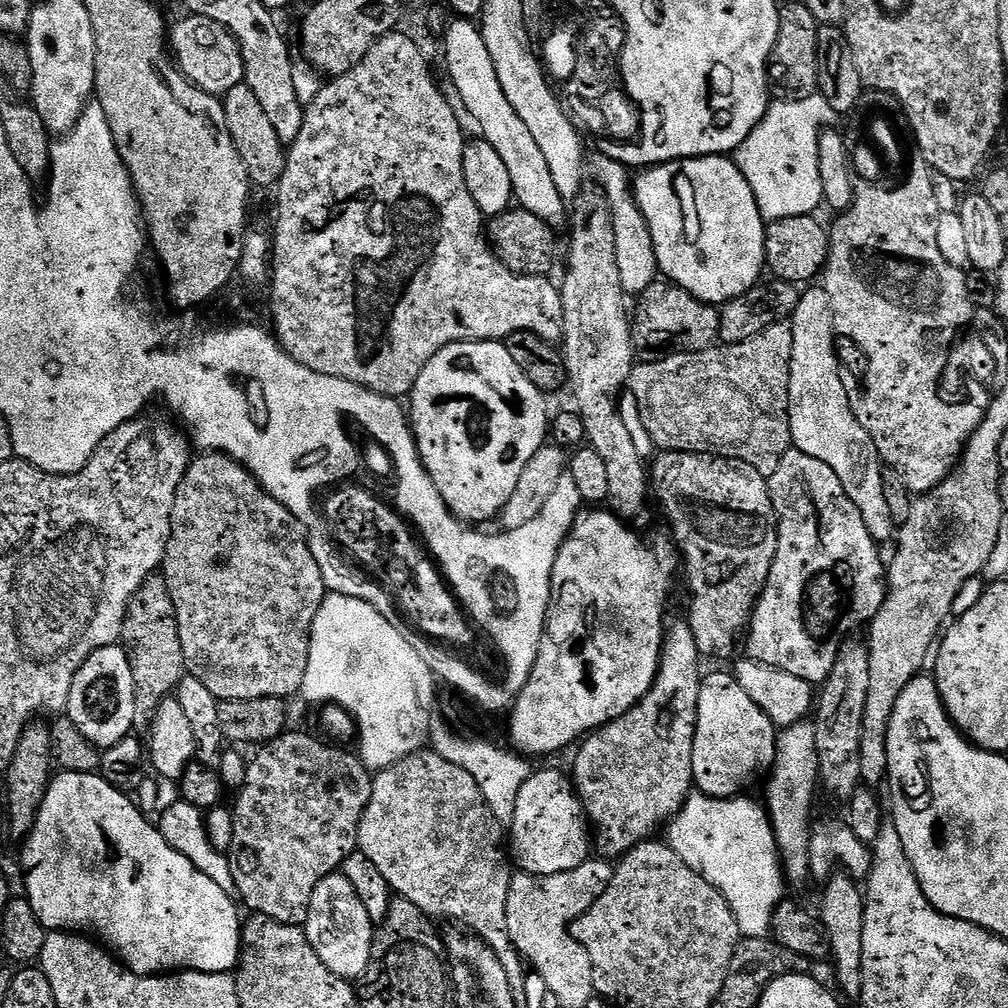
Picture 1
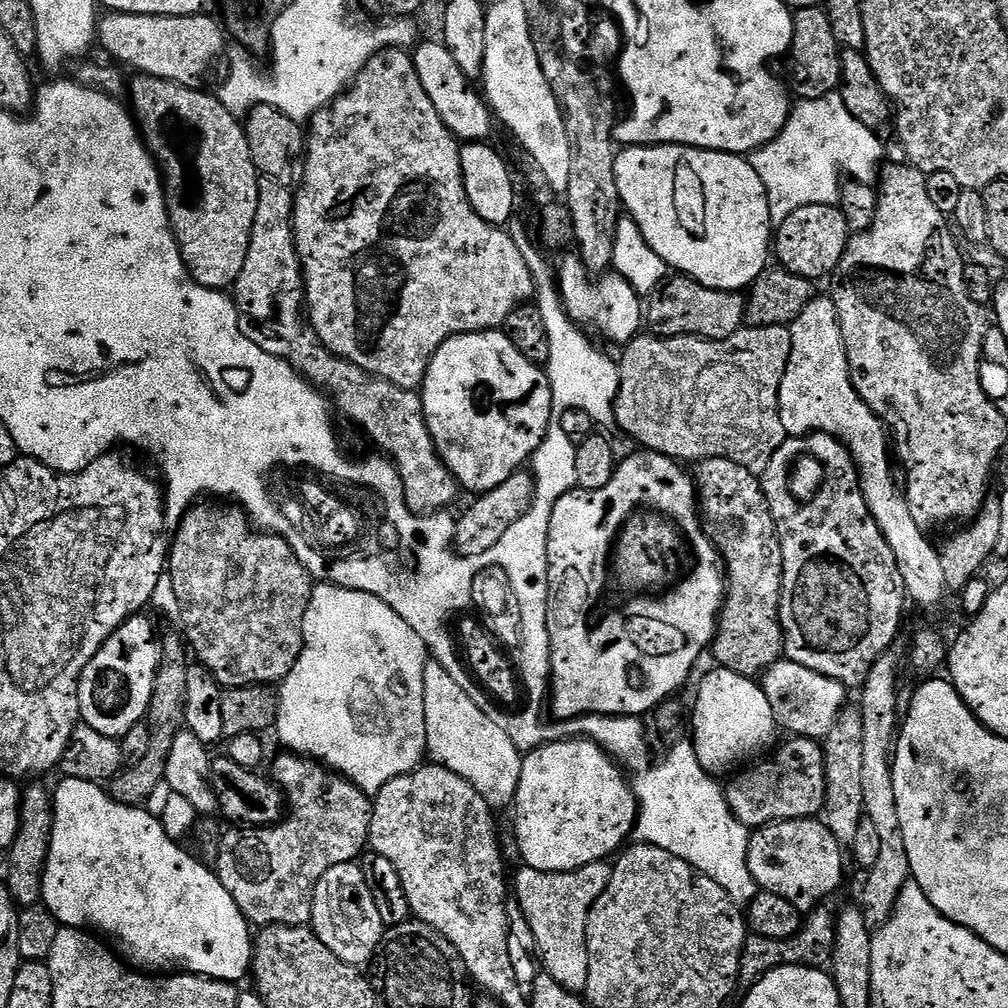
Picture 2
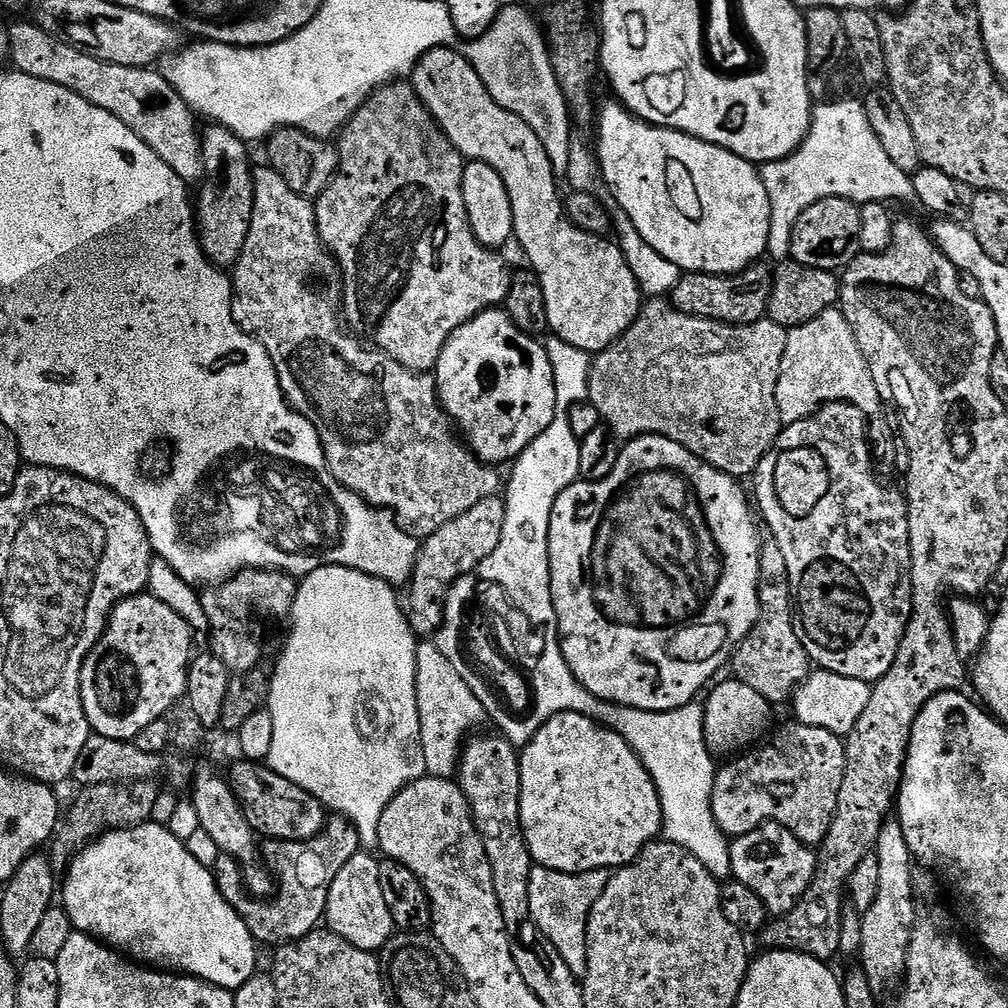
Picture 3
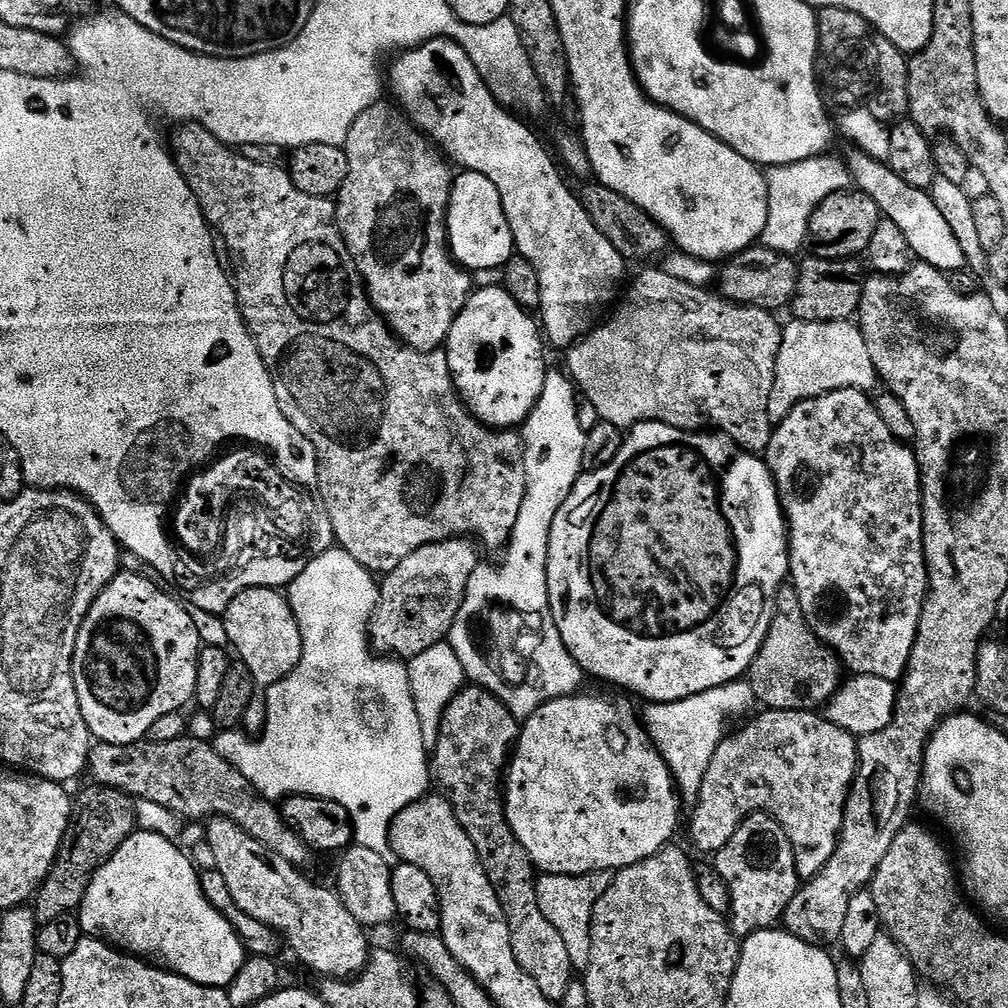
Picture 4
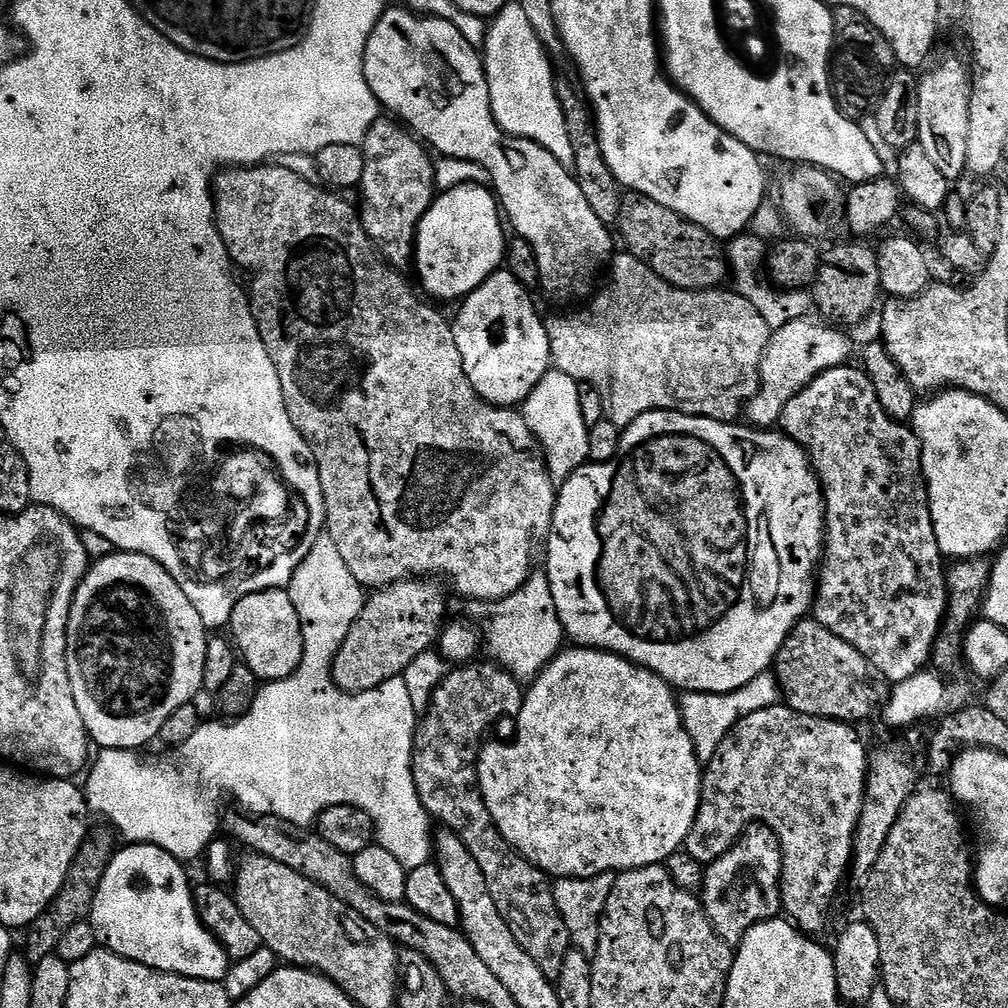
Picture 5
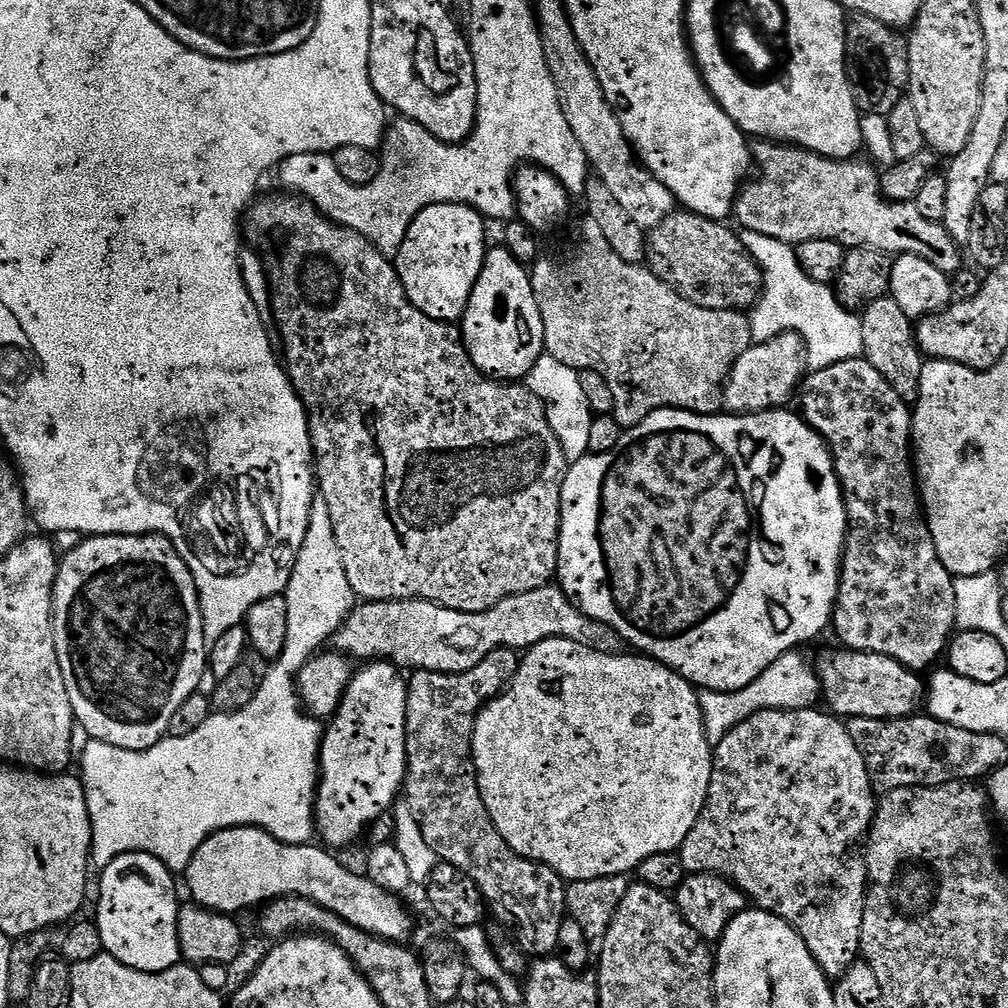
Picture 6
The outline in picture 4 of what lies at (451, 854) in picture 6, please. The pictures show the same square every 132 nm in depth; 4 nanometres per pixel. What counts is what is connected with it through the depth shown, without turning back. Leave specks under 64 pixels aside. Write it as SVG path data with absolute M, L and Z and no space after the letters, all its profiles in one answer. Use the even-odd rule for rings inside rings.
M464 686L442 714L437 746L430 752L430 780L435 791L444 796L446 802L450 802L458 822L462 822L462 830L470 834L470 842L474 842L474 850L478 850L486 878L490 878L490 886L494 886L498 902L506 914L506 922L510 926L510 946L514 946L514 958L518 958L518 966L522 966L522 970L526 970L526 974L534 978L538 990L542 990L546 998L561 1002L574 980L570 953L562 943L558 930L554 930L554 925L548 921L546 914L542 914L542 906L538 906L538 869L526 854L522 842L518 842L514 830L510 830L510 822L504 813L502 773L510 763L514 745L520 738L521 727L521 721L510 710L506 710L506 706L502 706L502 702L494 698L494 694L484 688Z

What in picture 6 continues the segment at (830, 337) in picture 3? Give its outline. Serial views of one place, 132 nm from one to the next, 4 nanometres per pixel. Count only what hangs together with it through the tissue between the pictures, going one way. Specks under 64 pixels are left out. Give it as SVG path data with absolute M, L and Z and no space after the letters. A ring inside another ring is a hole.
M783 332L780 336L776 336L772 340L764 340L763 342L753 343L752 347L750 347L750 348L748 348L746 350L746 354L742 354L742 358L738 358L738 362L734 362L734 366L732 367L732 372L728 376L728 381L726 381L726 383L724 384L723 407L725 409L727 409L727 411L729 413L732 413L732 414L751 414L751 413L754 413L754 412L767 412L769 408L782 408L782 407L785 407L785 405L787 405L789 403L787 400L790 399L791 396L792 396L792 399L793 399L794 393L797 391L798 385L801 383L802 377L805 375L805 372L806 372L806 353L804 351L804 340L802 339L802 337L799 334L797 334L797 332Z

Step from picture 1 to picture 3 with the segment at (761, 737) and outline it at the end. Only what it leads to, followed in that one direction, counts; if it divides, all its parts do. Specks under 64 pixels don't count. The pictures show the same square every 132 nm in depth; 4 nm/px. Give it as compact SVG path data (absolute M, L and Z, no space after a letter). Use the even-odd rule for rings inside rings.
M727 679L716 689L713 687L707 693L708 700L703 701L704 741L709 752L716 758L732 758L751 749L761 739L759 736L764 731L765 733L769 731L768 723L771 722L772 712L774 712L773 705L769 704L766 698L762 698L762 694L750 690L750 686L746 686L741 680Z

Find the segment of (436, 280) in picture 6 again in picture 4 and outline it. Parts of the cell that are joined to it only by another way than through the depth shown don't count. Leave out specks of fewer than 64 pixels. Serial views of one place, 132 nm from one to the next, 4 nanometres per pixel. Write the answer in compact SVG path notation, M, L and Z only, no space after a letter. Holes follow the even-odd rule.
M464 170L453 179L448 203L448 247L453 260L472 274L503 269L514 255L504 203L498 194L498 186L494 186L486 174Z

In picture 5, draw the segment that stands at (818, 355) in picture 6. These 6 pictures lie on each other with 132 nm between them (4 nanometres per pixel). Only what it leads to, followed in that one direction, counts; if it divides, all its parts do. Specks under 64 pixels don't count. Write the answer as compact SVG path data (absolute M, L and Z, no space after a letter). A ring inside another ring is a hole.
M765 202L754 214L750 225L750 232L753 232L757 237L741 234L732 237L726 244L726 259L730 280L736 283L733 284L734 291L742 298L746 298L750 302L750 306L754 306L754 310L758 310L758 314L762 314L762 318L773 330L786 326L795 320L805 319L814 308L811 295L807 291L777 290L766 279L766 244L763 244L760 240L775 241L783 233L780 231L785 231L785 228L786 225L779 207L775 203Z

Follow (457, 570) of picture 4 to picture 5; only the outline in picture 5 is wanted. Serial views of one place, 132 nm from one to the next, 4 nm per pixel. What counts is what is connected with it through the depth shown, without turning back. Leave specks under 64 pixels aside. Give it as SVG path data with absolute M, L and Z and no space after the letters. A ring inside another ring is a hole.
M413 578L373 591L332 659L332 681L343 692L355 694L380 688L382 682L403 676L414 658L437 643L446 623L448 600L440 584L443 583L436 578Z

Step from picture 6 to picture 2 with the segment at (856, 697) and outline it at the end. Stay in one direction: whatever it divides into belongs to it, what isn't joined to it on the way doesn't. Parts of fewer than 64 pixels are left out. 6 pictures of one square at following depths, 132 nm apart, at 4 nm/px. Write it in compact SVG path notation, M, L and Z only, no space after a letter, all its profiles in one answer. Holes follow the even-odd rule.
M722 458L699 461L695 468L694 483L702 505L702 520L726 565L726 595L720 608L720 618L716 621L716 634L712 637L710 656L716 659L715 663L719 667L734 670L734 674L756 678L775 660L781 659L784 651L784 631L780 625L784 563L780 538L776 535L776 523L772 521L757 473Z

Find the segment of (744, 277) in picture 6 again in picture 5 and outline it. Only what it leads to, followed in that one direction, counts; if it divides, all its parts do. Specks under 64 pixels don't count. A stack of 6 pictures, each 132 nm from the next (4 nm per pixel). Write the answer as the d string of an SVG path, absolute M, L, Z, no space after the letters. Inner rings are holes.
M625 195L620 202L619 228L623 247L674 286L691 292L705 292L707 288L720 288L729 275L721 241L702 230L702 226L674 214L674 210L666 210L666 206L658 206L658 202L650 198Z

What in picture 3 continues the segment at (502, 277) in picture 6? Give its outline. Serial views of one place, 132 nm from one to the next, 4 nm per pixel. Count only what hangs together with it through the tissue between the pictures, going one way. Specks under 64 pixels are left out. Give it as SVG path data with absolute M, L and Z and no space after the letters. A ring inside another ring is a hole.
M490 308L463 324L440 352L434 369L440 404L448 413L449 420L462 433L468 447L485 464L501 466L515 461L526 446L530 446L530 442L534 442L534 438L538 438L538 434L542 434L550 422L554 422L558 414L556 370L552 367L552 357L548 355L547 347L536 340L539 339L535 335L518 330L507 312Z

